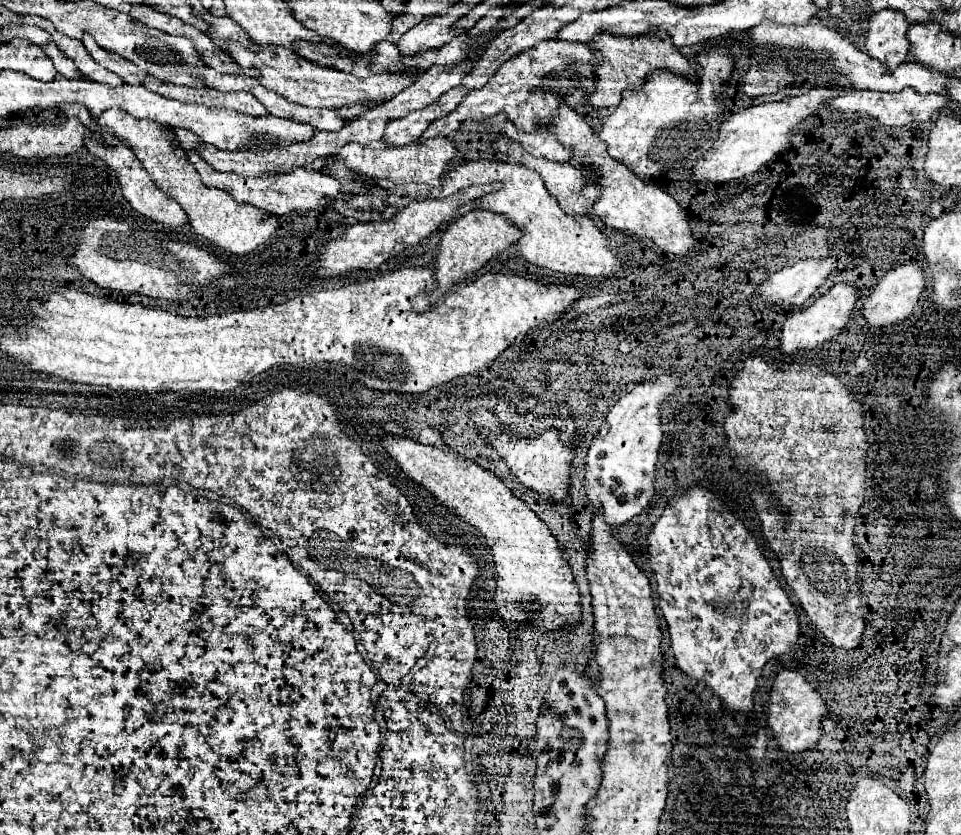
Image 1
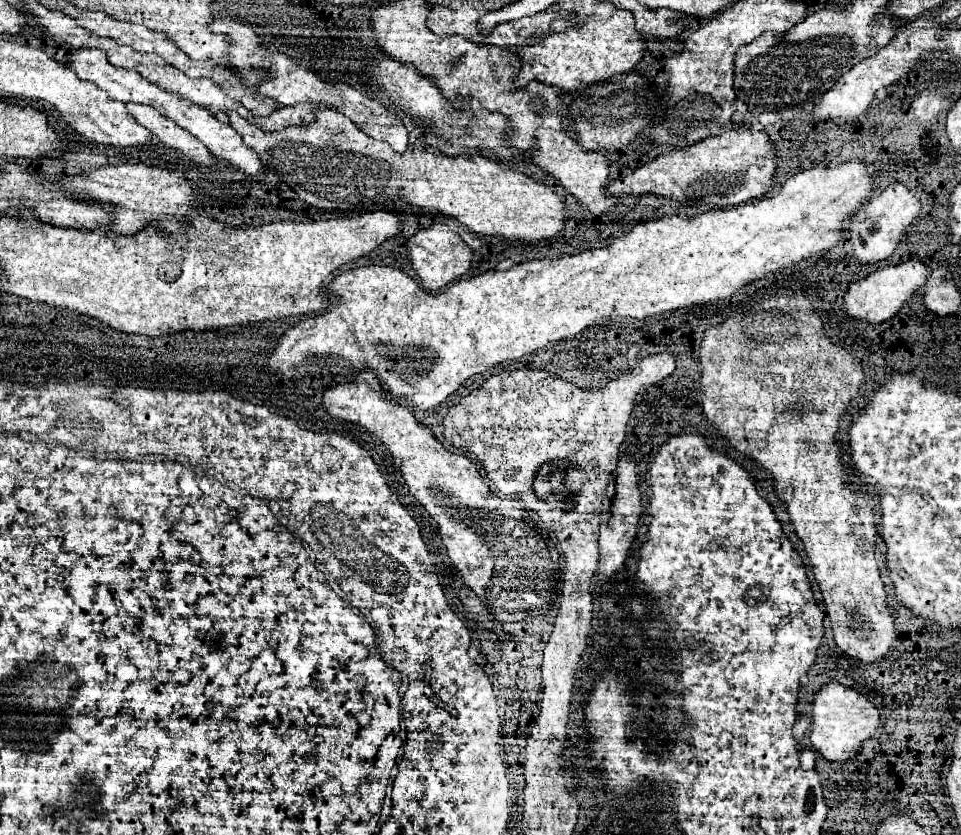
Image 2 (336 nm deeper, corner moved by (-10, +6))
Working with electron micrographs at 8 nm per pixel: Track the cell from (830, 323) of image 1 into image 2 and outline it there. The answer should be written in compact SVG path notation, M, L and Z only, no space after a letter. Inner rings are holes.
M911 259L895 267L877 269L869 277L849 287L849 291L845 293L845 313L853 319L863 319L869 323L883 323L901 311L901 307L925 285L927 277L929 277L929 269L919 259Z

